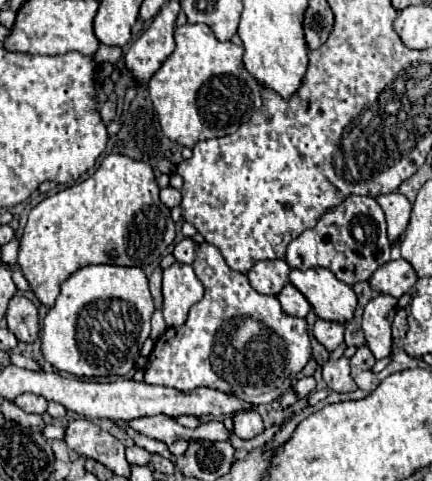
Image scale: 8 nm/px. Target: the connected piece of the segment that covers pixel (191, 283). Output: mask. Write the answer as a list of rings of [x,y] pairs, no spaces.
[[[173,263],[163,271],[163,317],[169,327],[179,327],[187,319],[191,305],[201,301],[205,287],[191,265]]]

